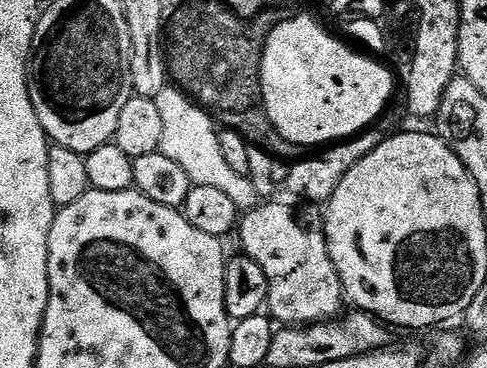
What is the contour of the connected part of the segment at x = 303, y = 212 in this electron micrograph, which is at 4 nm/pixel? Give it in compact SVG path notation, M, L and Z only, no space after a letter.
M265 200L252 210L244 211L239 222L240 230L240 249L255 260L255 264L263 268L263 276L267 276L267 310L274 323L296 328L314 322L328 322L342 313L341 281L327 248L320 209L309 204Z

